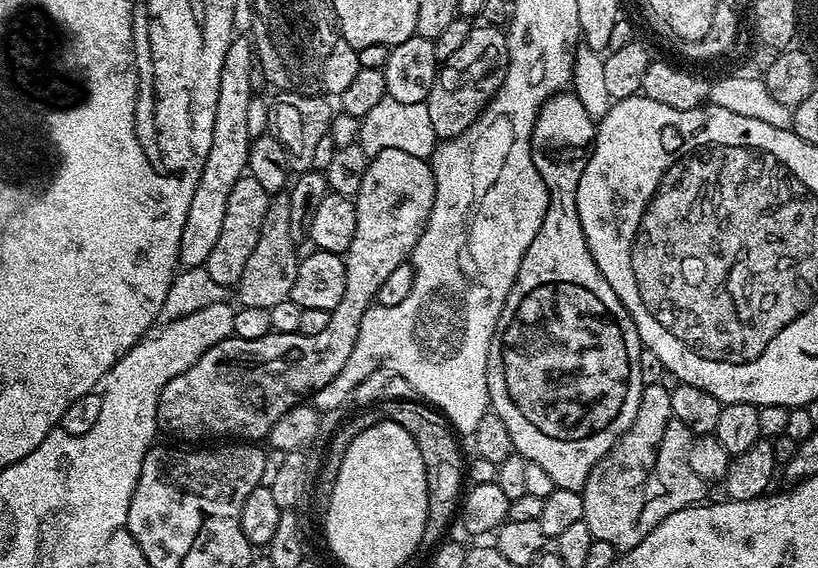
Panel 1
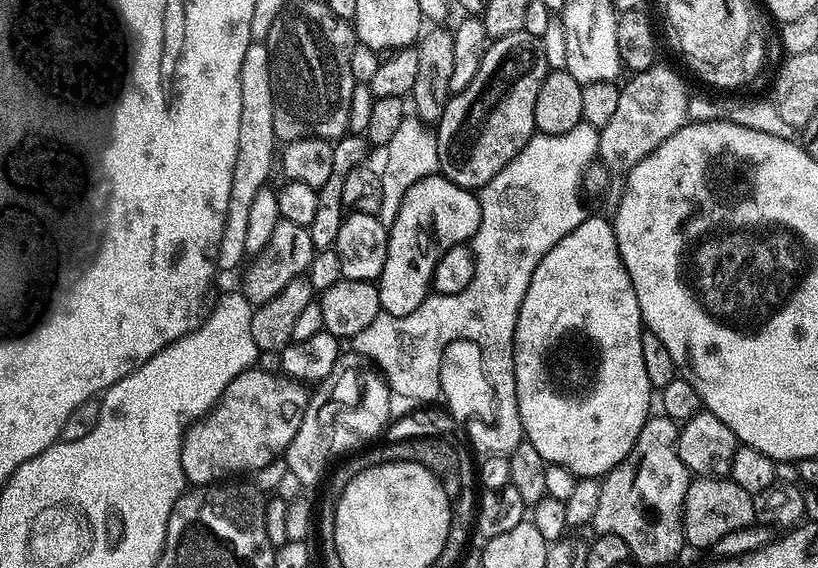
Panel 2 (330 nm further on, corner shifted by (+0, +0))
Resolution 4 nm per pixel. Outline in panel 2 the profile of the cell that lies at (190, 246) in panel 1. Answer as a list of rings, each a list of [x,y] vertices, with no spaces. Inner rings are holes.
[[[253,42],[246,50],[240,81],[242,82],[242,122],[238,122],[238,158],[234,162],[234,182],[230,190],[230,206],[226,210],[226,226],[216,267],[221,273],[232,272],[246,259],[246,225],[250,206],[258,192],[266,187],[272,168],[278,164],[278,141],[274,134],[274,94],[268,45]]]

